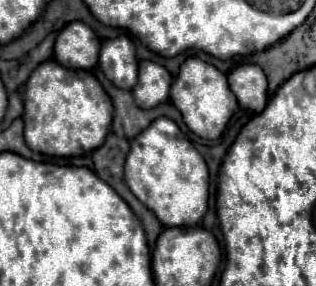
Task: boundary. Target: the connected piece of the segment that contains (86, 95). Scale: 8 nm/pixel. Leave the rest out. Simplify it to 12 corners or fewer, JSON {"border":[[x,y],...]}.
{"border":[[42,62],[24,92],[26,144],[96,150],[112,100],[88,70]]}

